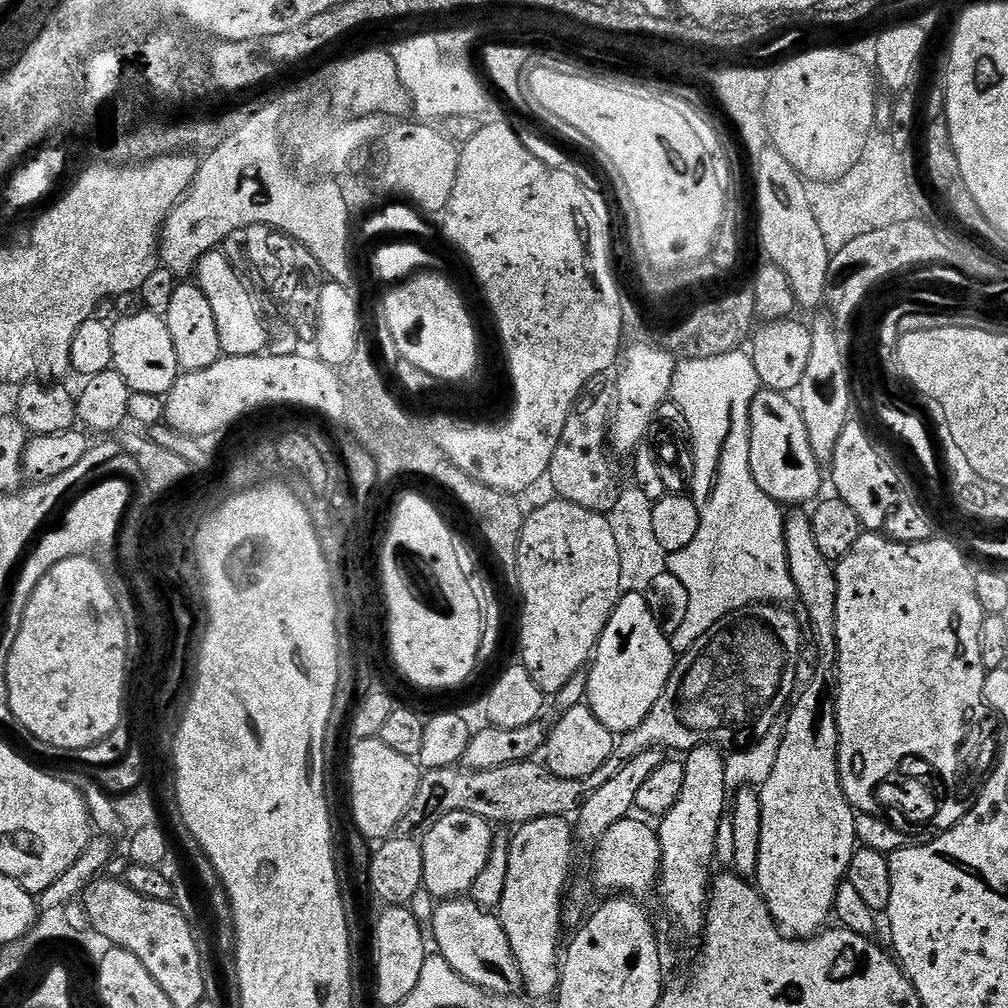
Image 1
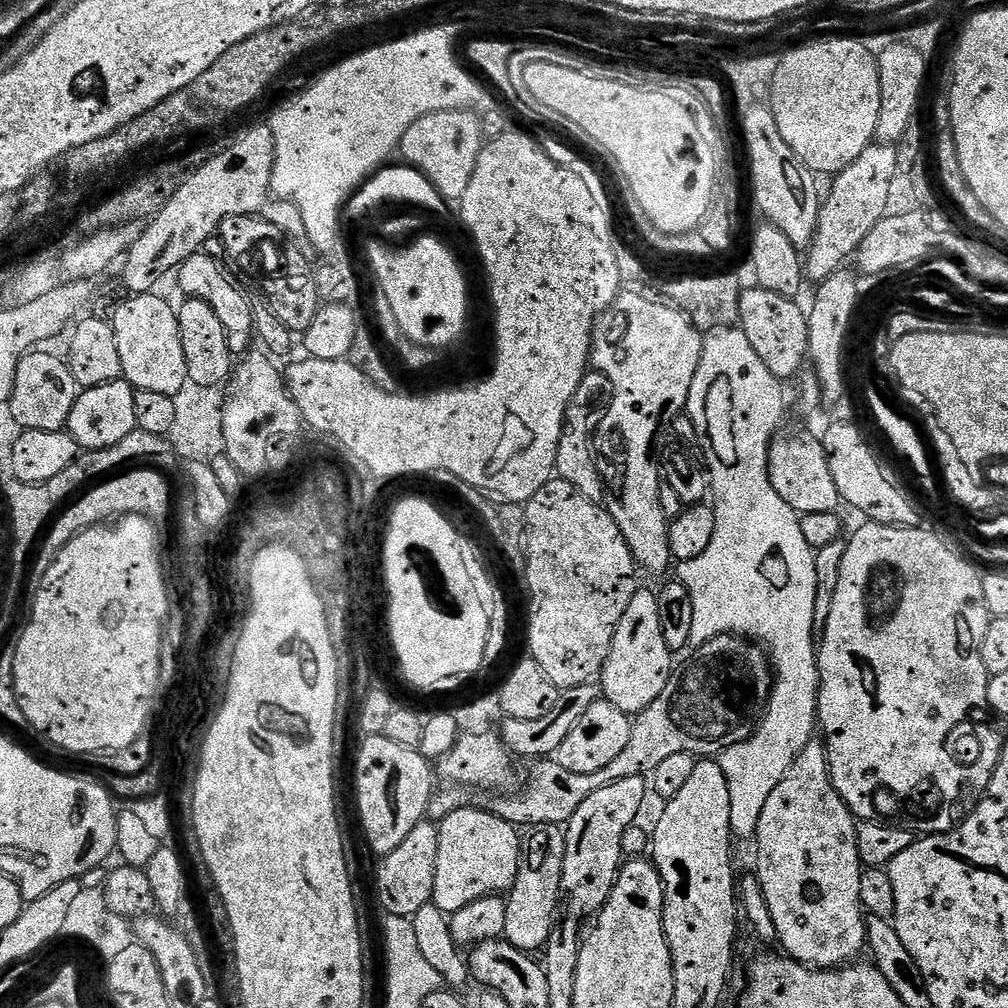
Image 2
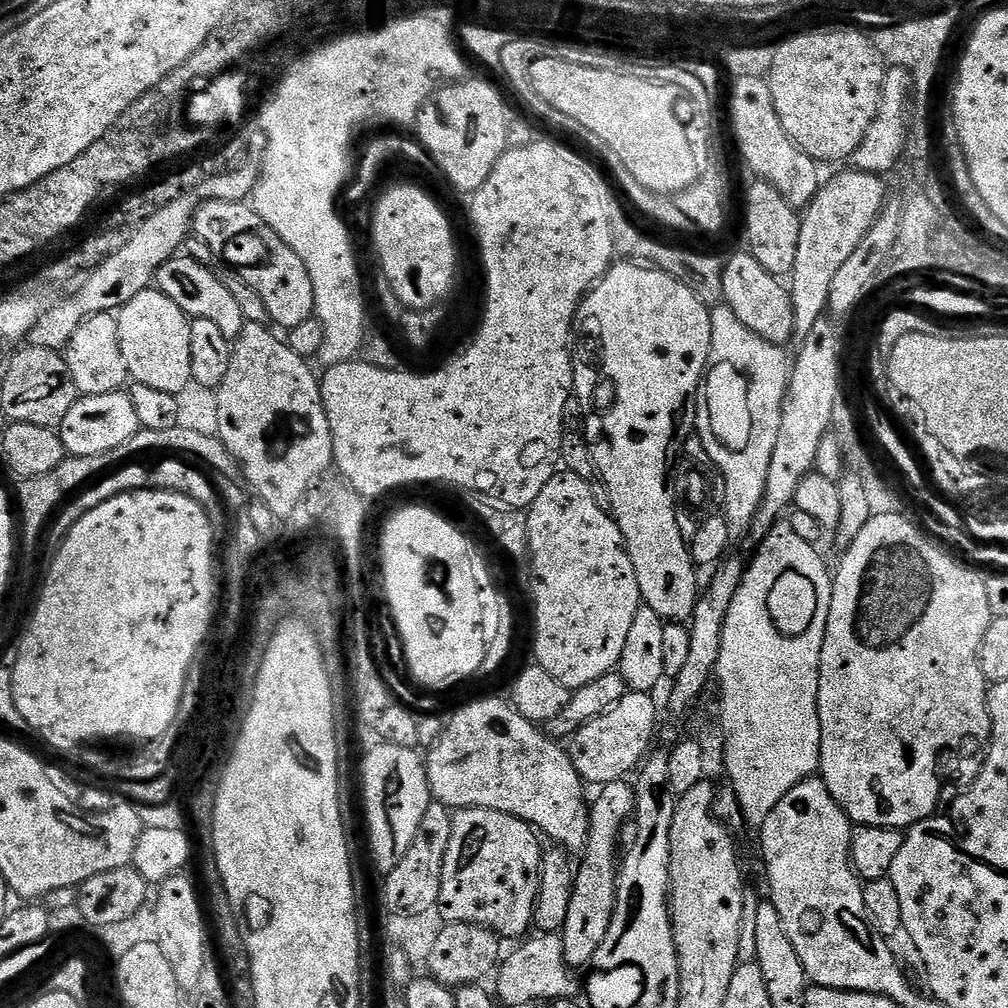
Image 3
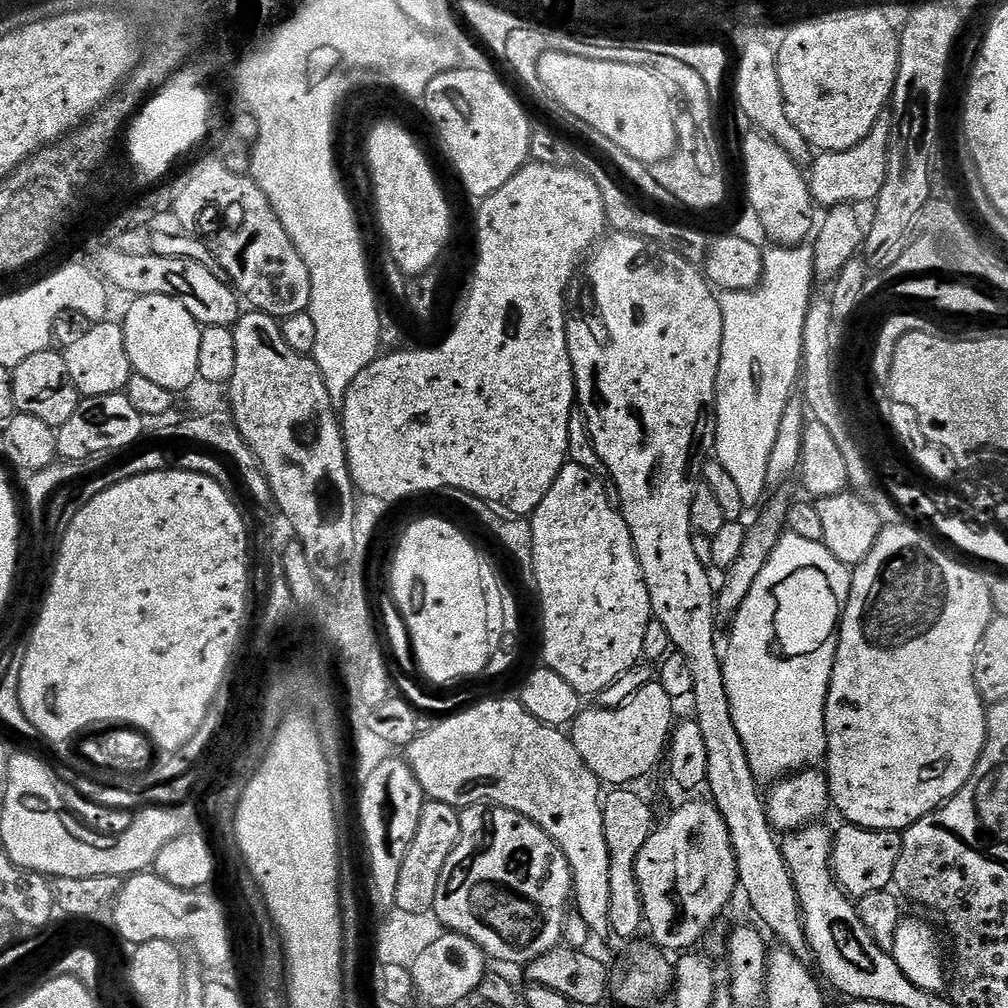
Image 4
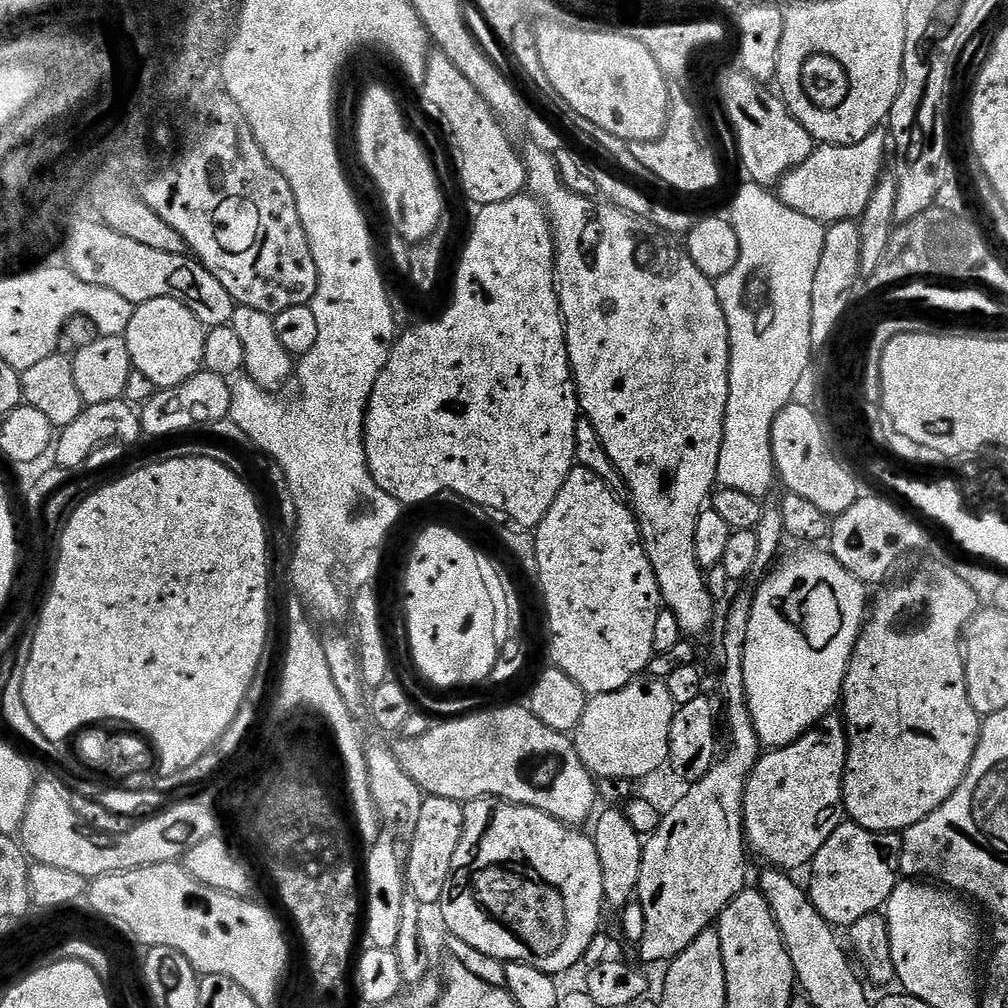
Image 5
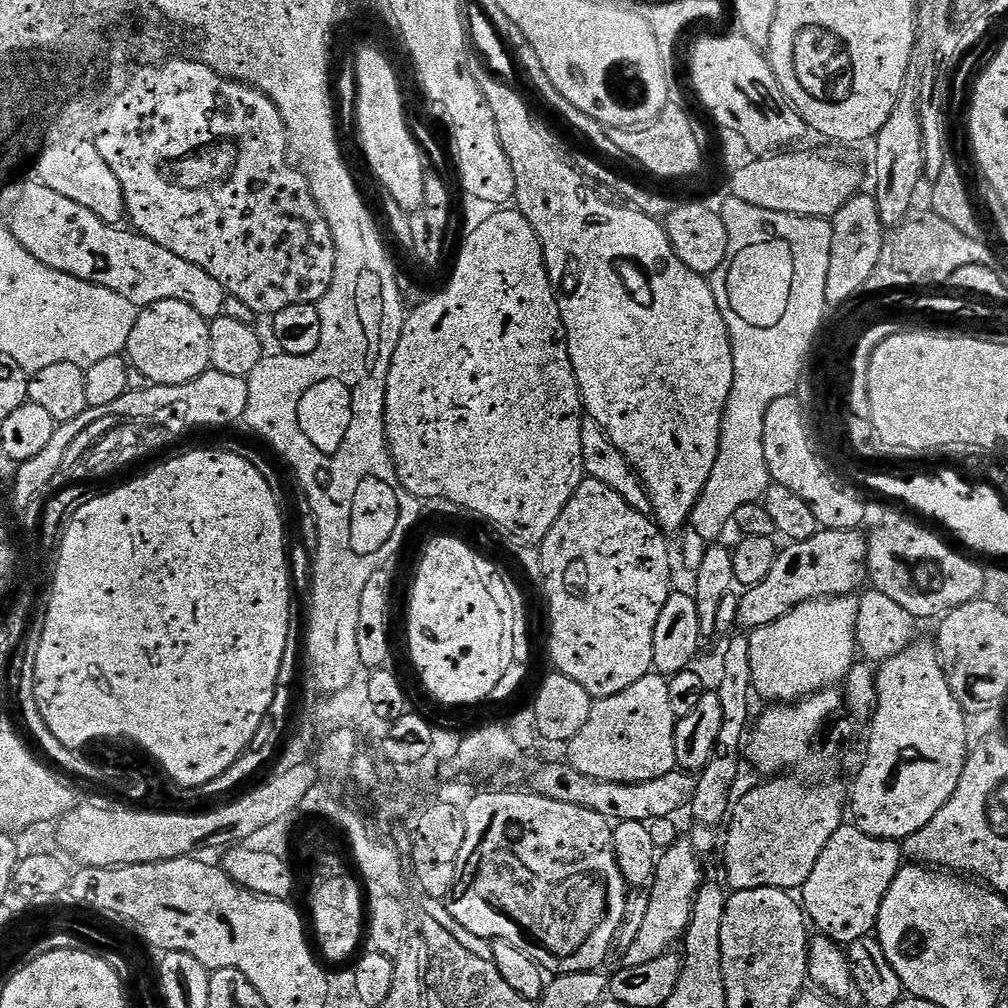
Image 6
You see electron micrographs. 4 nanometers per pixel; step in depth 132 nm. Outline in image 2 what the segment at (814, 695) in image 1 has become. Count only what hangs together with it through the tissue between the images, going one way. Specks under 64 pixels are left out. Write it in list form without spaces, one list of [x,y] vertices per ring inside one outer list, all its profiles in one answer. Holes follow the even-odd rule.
[[[813,738],[802,754],[794,758],[786,778],[778,782],[774,794],[770,794],[762,818],[758,818],[756,844],[756,869],[754,875],[766,894],[766,906],[770,906],[770,918],[774,918],[776,940],[783,951],[799,964],[810,968],[831,970],[847,966],[866,948],[866,913],[860,905],[858,882],[862,865],[856,845],[857,817],[832,785],[828,769],[828,749],[819,739]]]

